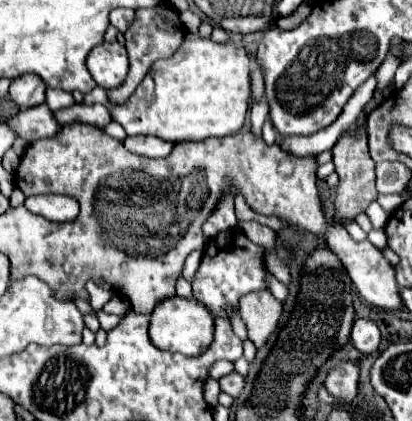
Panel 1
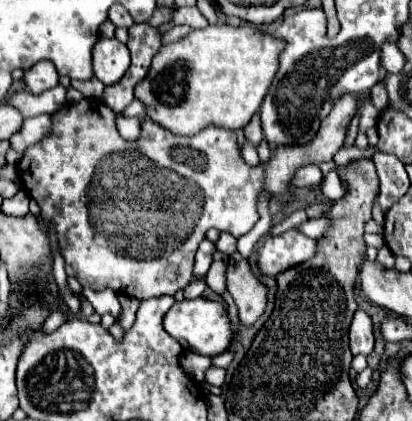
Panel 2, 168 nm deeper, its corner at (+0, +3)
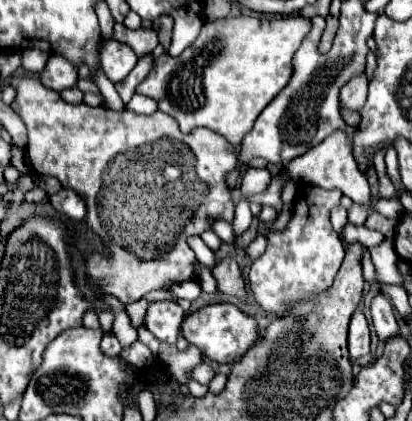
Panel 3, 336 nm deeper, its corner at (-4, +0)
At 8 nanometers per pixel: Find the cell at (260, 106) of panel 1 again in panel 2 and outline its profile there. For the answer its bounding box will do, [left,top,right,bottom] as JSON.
[241,141,259,165]

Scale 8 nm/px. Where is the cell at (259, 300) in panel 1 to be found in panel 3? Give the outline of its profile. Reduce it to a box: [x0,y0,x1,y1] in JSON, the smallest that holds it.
[213,258,245,298]

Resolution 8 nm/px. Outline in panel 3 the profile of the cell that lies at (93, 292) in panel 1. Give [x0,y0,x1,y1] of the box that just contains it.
[113,312,137,348]

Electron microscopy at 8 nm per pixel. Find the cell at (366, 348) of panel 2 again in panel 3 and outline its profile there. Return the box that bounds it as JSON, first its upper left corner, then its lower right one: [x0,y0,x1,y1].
[349,310,369,360]

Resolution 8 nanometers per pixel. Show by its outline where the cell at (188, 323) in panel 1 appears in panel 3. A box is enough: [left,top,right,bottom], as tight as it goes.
[183,304,261,364]

